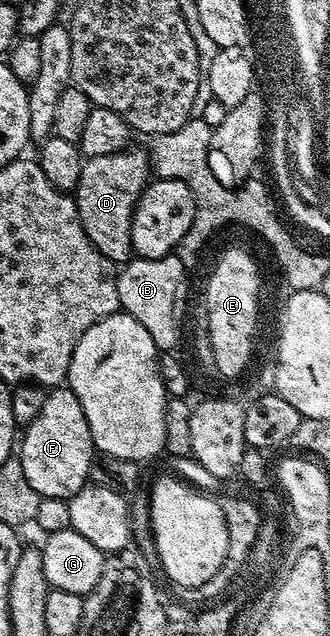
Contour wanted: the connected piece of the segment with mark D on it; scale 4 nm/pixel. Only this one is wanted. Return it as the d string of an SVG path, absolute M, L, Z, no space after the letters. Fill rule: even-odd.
M133 149L88 157L73 194L88 239L115 264L126 263L132 257L133 213L151 174L148 155Z

